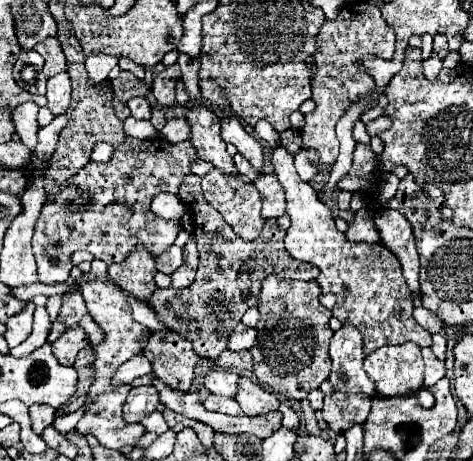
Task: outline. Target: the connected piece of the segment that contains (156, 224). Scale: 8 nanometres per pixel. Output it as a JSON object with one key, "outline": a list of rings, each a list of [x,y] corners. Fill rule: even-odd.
{"outline":[[[126,138],[120,146],[114,146],[110,162],[90,162],[78,170],[74,180],[66,184],[66,196],[48,200],[36,222],[32,250],[40,282],[54,284],[68,280],[70,256],[76,250],[88,250],[94,258],[106,264],[122,262],[136,244],[144,244],[152,256],[160,256],[174,244],[182,226],[180,222],[154,218],[150,202],[158,192],[178,194],[178,186],[184,176],[190,174],[190,164],[194,160],[198,160],[198,154],[190,142],[170,144],[162,138]],[[88,194],[96,194],[96,198],[90,198]]]}

